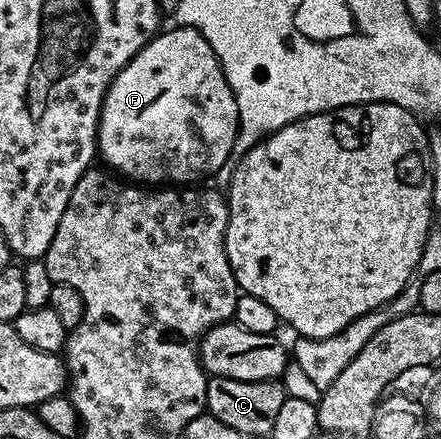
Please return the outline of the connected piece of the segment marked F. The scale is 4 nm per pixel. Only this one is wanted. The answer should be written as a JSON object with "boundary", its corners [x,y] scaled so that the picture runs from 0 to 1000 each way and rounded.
{"boundary":[[[397,57],[390,71],[379,71],[379,66],[363,68],[351,87],[340,89],[297,132],[293,148],[283,148],[283,157],[274,157],[274,166],[265,166],[265,175],[247,194],[247,203],[238,212],[238,230],[229,239],[229,257],[224,260],[220,353],[227,364],[234,360],[245,371],[240,378],[254,392],[268,394],[281,410],[304,412],[315,421],[442,421],[508,387],[510,380],[506,378],[512,376],[515,362],[522,364],[526,360],[528,326],[540,314],[542,260],[537,257],[537,230],[528,221],[528,203],[483,121],[474,93],[465,93],[465,84],[456,84],[456,75],[447,75],[435,62]]]}

